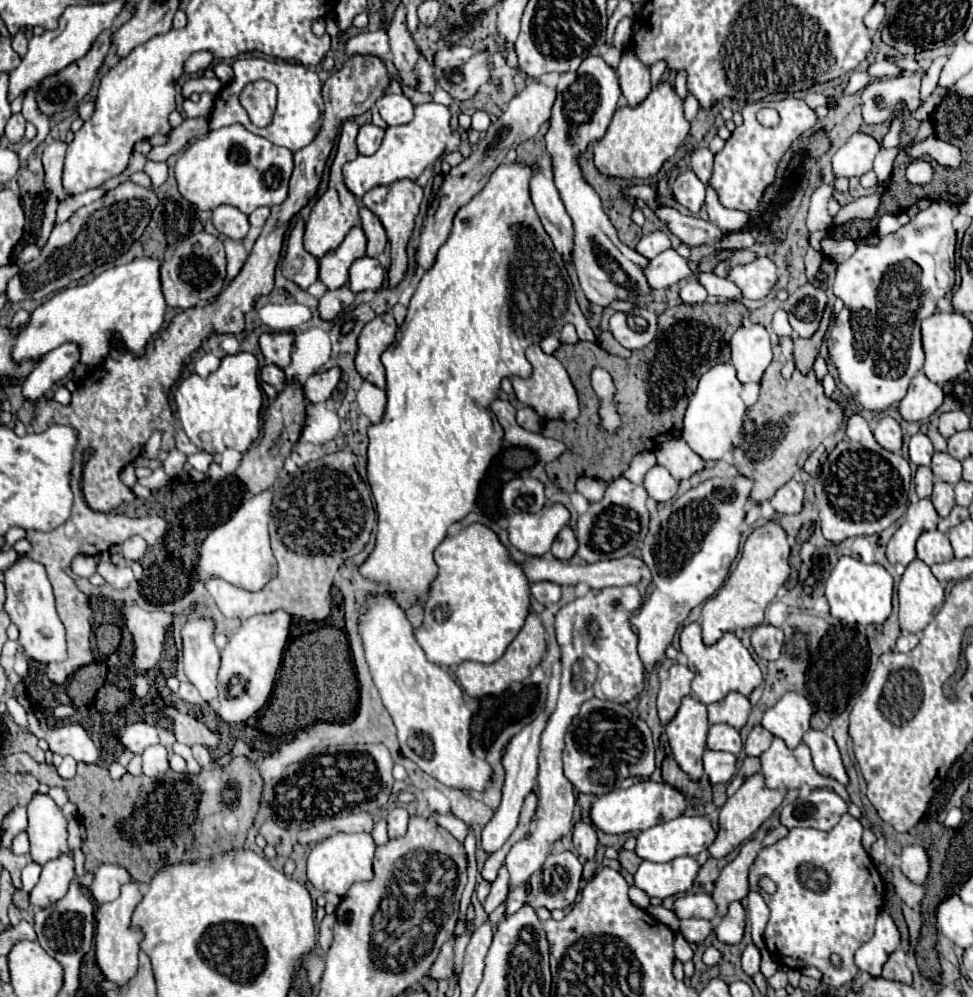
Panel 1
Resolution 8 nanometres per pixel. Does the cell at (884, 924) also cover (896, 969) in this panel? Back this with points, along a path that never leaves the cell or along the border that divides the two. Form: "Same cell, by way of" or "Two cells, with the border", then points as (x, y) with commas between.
Two cells, with the border (881, 976), (882, 967), (884, 966), (884, 963), (886, 963), (886, 961), (888, 960), (888, 957), (894, 951), (896, 951), (896, 949), (901, 948)

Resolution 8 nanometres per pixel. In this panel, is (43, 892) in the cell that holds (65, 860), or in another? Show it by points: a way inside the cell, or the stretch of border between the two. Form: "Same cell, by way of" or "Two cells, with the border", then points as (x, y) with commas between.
Same cell, by way of (60, 879)

